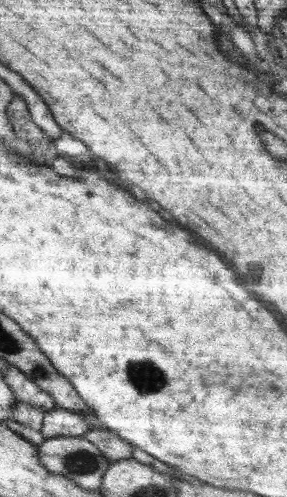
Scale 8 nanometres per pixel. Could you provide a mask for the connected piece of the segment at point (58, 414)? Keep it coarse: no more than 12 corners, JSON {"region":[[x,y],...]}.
{"region":[[63,406],[46,410],[45,439],[83,436],[87,416]]}

